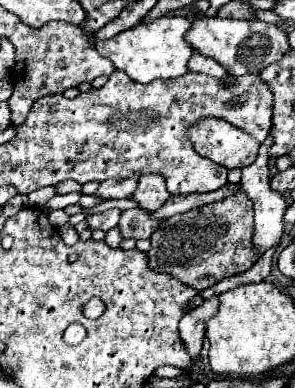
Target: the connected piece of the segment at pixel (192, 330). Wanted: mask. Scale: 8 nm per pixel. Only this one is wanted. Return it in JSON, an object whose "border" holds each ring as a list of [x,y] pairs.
{"border":[[[214,294],[212,298],[204,300],[202,306],[192,308],[180,322],[180,338],[186,346],[186,350],[190,352],[192,360],[196,360],[200,356],[200,348],[202,348],[202,340],[204,340],[204,330],[206,330],[206,322],[218,312],[218,294]]]}

